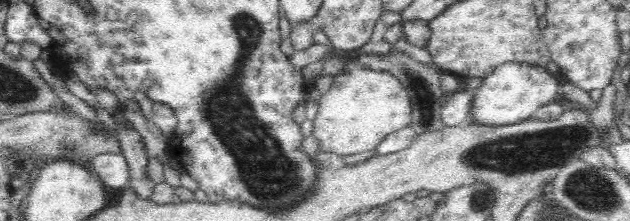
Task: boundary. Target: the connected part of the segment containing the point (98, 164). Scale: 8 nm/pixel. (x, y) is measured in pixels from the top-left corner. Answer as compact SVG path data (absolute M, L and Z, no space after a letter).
M102 154L91 159L92 173L106 189L117 191L128 184L128 166L122 154Z

